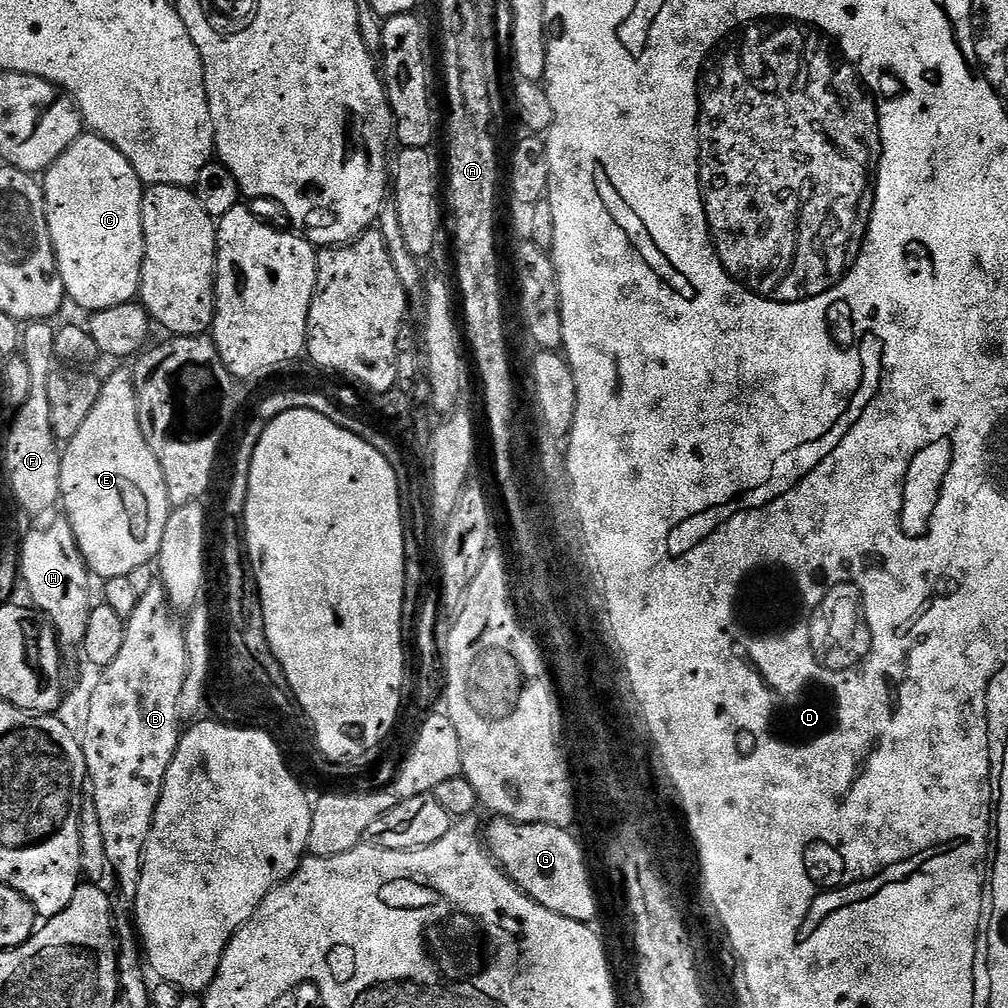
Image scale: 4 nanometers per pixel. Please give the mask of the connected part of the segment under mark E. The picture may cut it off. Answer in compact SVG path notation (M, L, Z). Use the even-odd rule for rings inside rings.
M131 371L116 372L109 380L103 381L100 397L90 410L86 422L73 434L72 439L63 445L60 458L60 504L63 515L74 530L78 550L88 563L88 571L93 577L100 576L101 581L119 576L128 576L138 566L152 564L160 555L162 534L166 534L166 522L170 505L168 491L150 450L144 431L140 428L140 402L136 391L136 382Z

